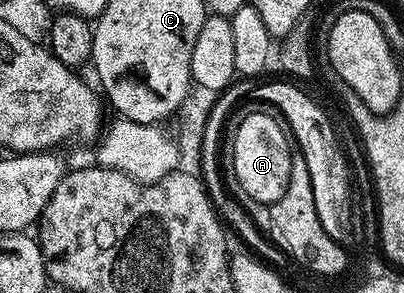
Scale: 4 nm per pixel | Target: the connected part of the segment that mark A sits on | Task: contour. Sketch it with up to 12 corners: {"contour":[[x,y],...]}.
{"contour":[[256,112],[233,127],[248,196],[280,200],[292,169],[280,124]]}

